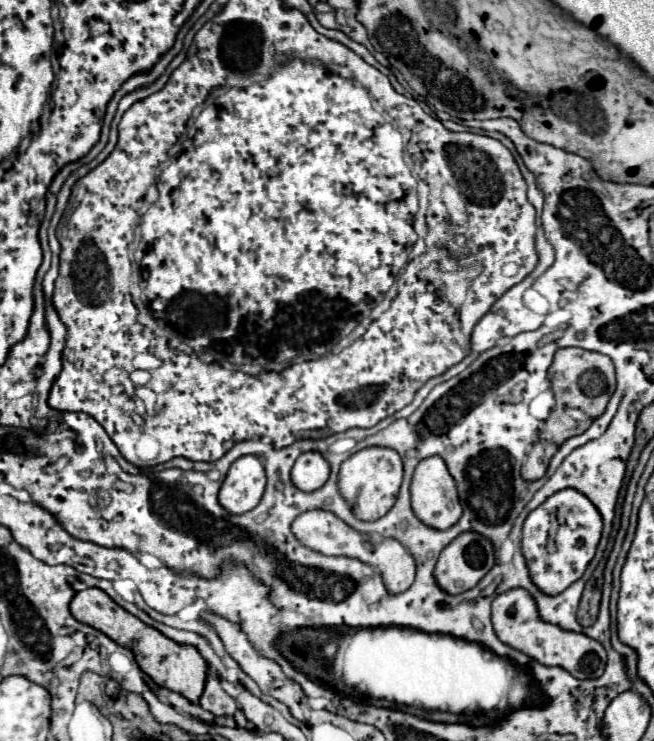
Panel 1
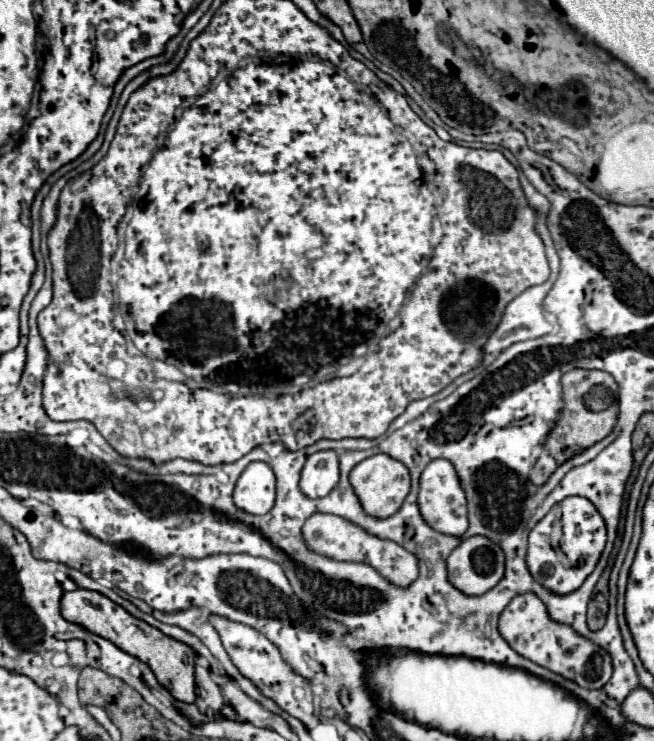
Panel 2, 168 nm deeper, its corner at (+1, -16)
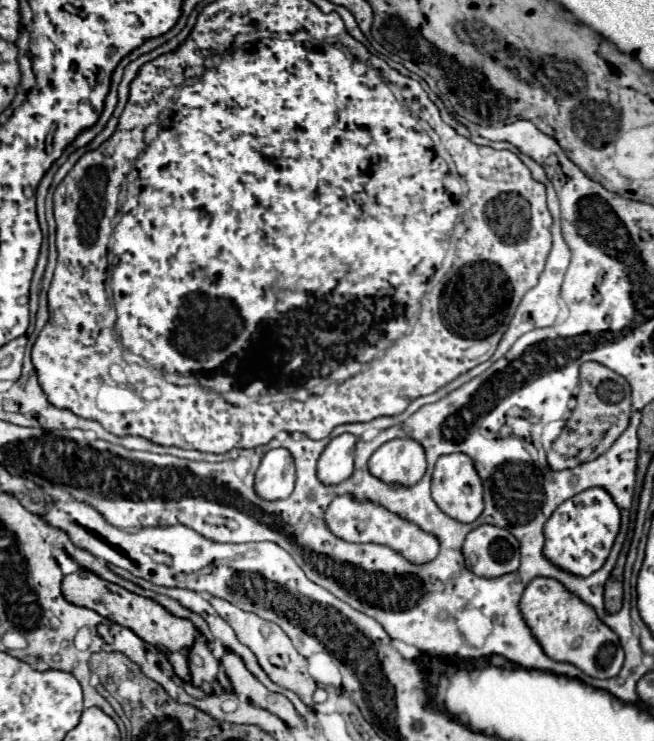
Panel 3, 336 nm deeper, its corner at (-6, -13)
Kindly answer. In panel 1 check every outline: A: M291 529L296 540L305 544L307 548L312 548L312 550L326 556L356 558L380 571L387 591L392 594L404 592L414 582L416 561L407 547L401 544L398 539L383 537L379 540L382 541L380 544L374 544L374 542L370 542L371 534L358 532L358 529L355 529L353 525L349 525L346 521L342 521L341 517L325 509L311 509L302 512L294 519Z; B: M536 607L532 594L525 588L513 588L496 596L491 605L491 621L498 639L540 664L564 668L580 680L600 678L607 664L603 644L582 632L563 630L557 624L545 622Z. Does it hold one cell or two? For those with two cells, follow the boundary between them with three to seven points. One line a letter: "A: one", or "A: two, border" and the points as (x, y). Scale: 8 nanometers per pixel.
A: one
B: one

